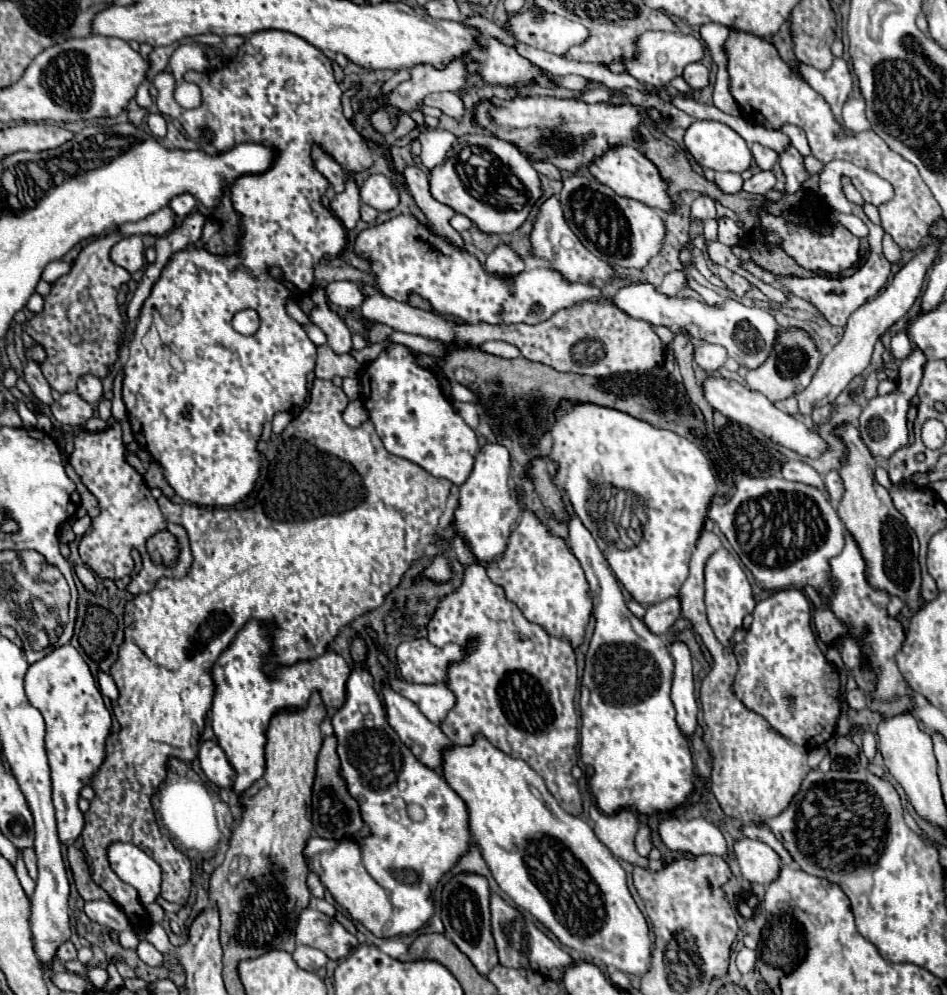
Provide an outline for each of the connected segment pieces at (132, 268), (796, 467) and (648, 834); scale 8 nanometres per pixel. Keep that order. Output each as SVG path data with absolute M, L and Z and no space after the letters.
M126 237L122 241L118 241L112 251L110 257L116 265L124 267L128 273L136 273L144 267L144 245L140 237Z
M784 461L782 467L780 467L780 473L788 481L800 481L800 483L814 485L814 487L818 487L818 489L824 491L822 477L808 463L804 463L804 461Z
M642 825L638 829L638 835L636 835L636 851L642 855L642 857L648 857L650 849L652 849L652 831L648 825Z

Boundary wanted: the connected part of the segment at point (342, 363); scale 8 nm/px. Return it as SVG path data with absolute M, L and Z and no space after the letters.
M328 345L318 347L316 359L316 377L318 379L332 379L332 377L358 377L362 365L350 355L336 355Z

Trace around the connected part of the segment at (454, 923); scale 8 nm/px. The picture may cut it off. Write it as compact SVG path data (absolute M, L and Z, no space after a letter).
M462 873L454 877L442 891L442 923L446 937L474 963L480 975L488 975L498 965L496 943L490 925L490 889L482 875Z

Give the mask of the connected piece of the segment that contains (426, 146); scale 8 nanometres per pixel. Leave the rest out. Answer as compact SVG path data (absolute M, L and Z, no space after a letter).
M428 129L428 131L420 133L418 141L422 143L422 153L420 153L422 165L426 169L434 169L436 165L440 165L446 159L446 153L452 147L452 143L456 141L456 137L448 131Z

